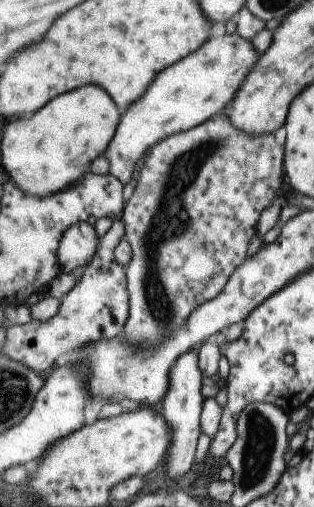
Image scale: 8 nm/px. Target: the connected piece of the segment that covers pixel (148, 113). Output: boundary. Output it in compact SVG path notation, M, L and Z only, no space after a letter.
M237 33L224 34L213 36L200 51L162 71L149 92L137 100L129 112L123 112L116 136L105 152L111 162L109 175L126 185L131 182L137 162L147 154L147 150L152 150L161 140L192 130L223 112L233 103L233 98L241 91L261 56L251 40L245 40Z

